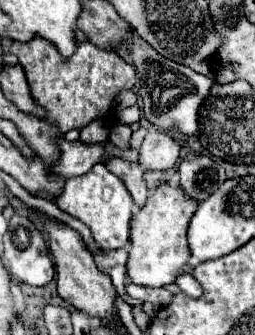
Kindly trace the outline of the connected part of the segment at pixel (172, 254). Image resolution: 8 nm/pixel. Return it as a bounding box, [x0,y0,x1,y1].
[126,183,198,287]

